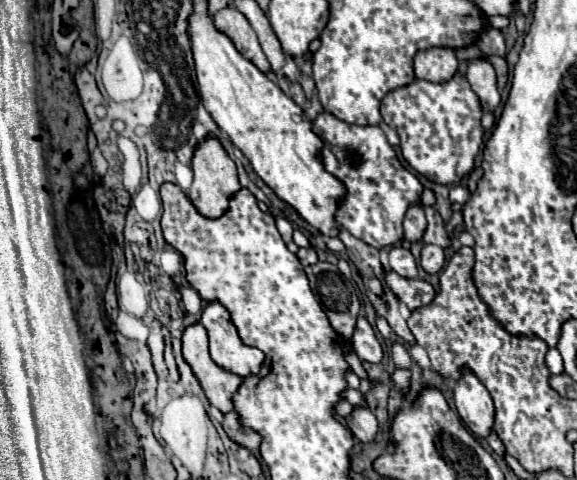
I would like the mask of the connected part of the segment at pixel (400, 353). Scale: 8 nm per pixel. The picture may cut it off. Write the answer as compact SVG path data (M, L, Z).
M400 342L392 344L392 360L394 360L394 366L412 366L412 358L408 354L408 348Z

